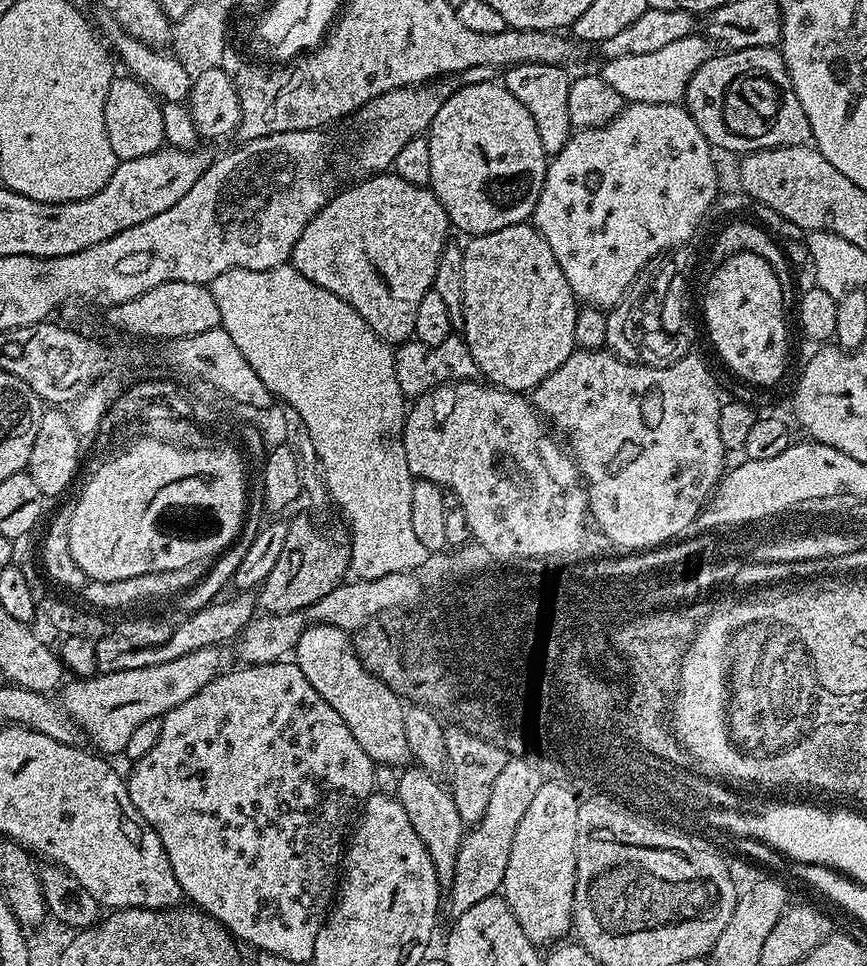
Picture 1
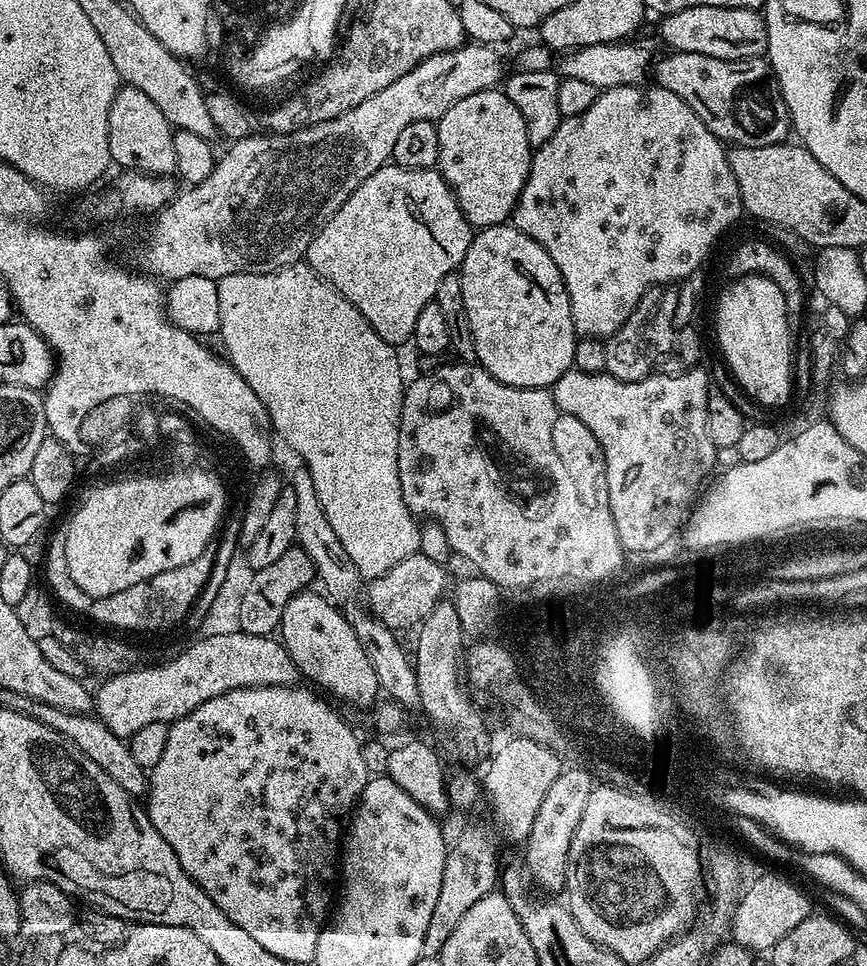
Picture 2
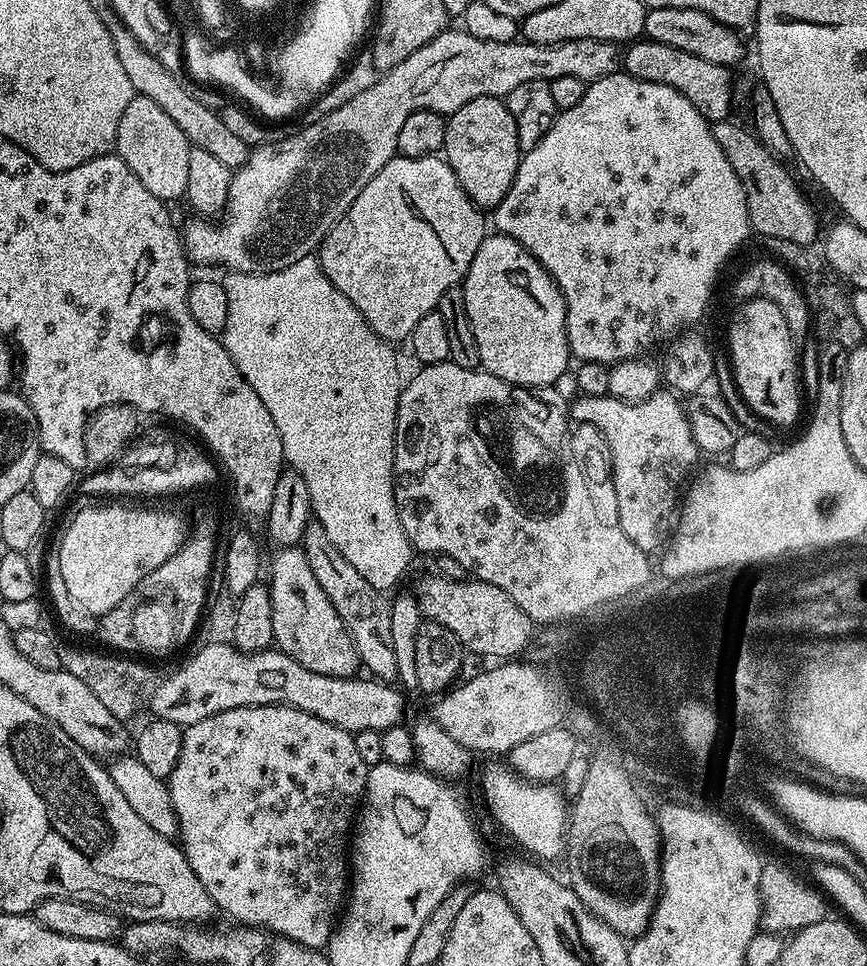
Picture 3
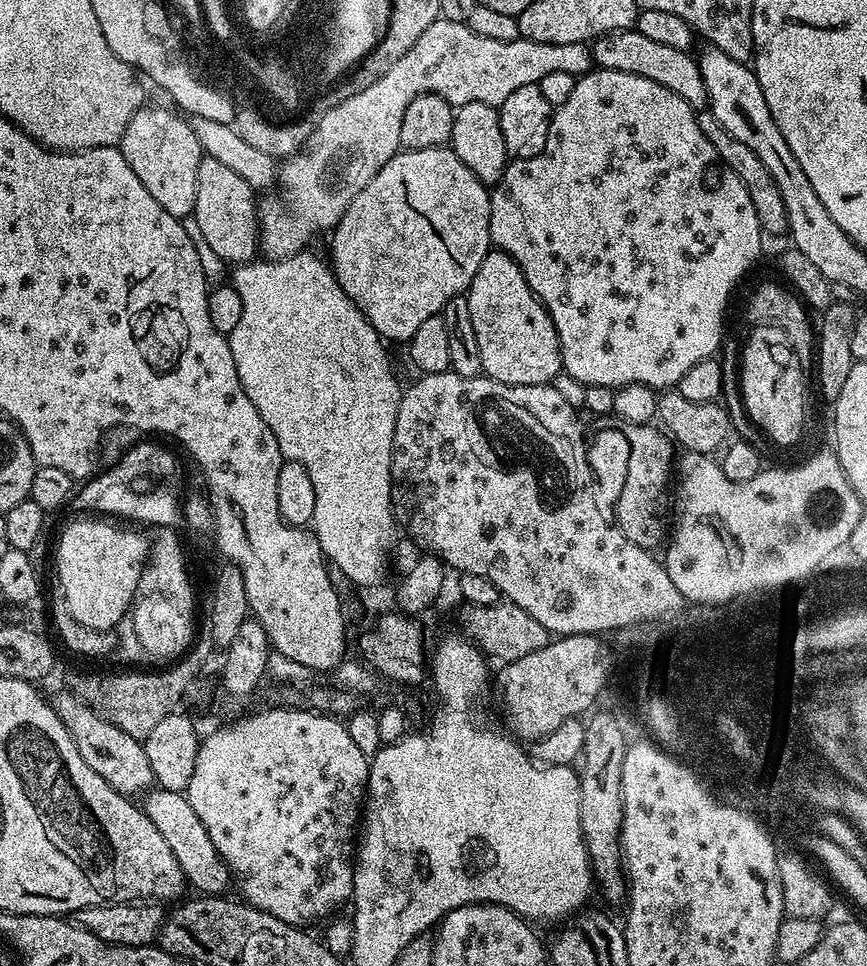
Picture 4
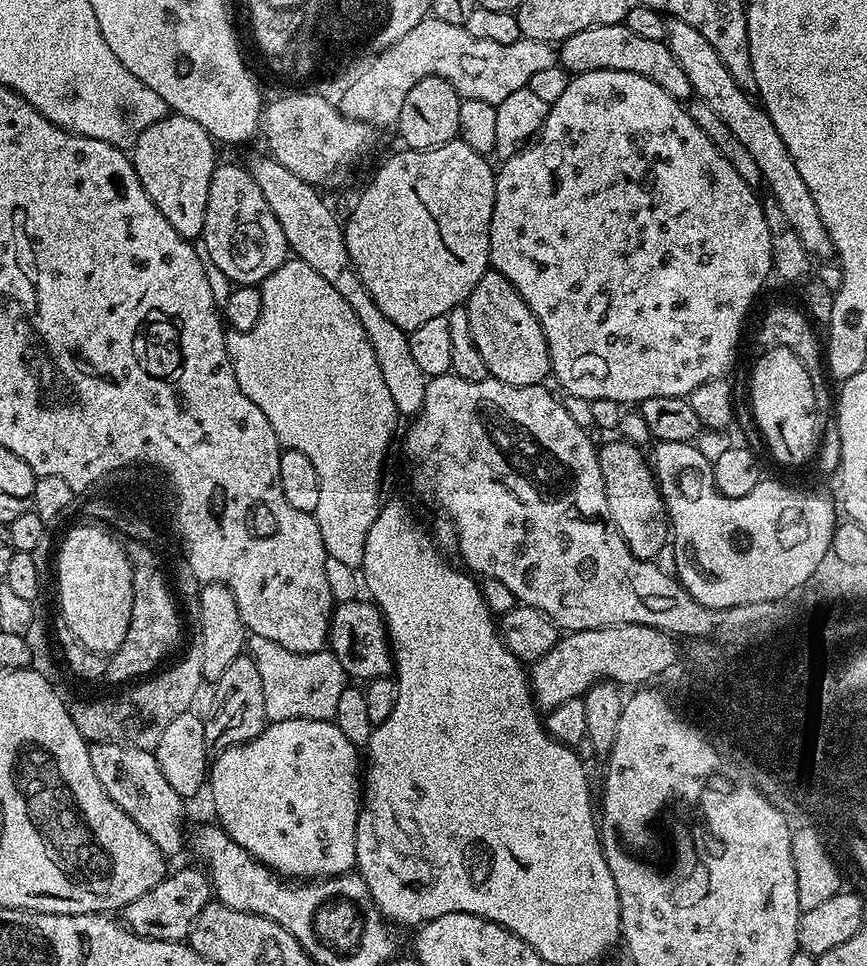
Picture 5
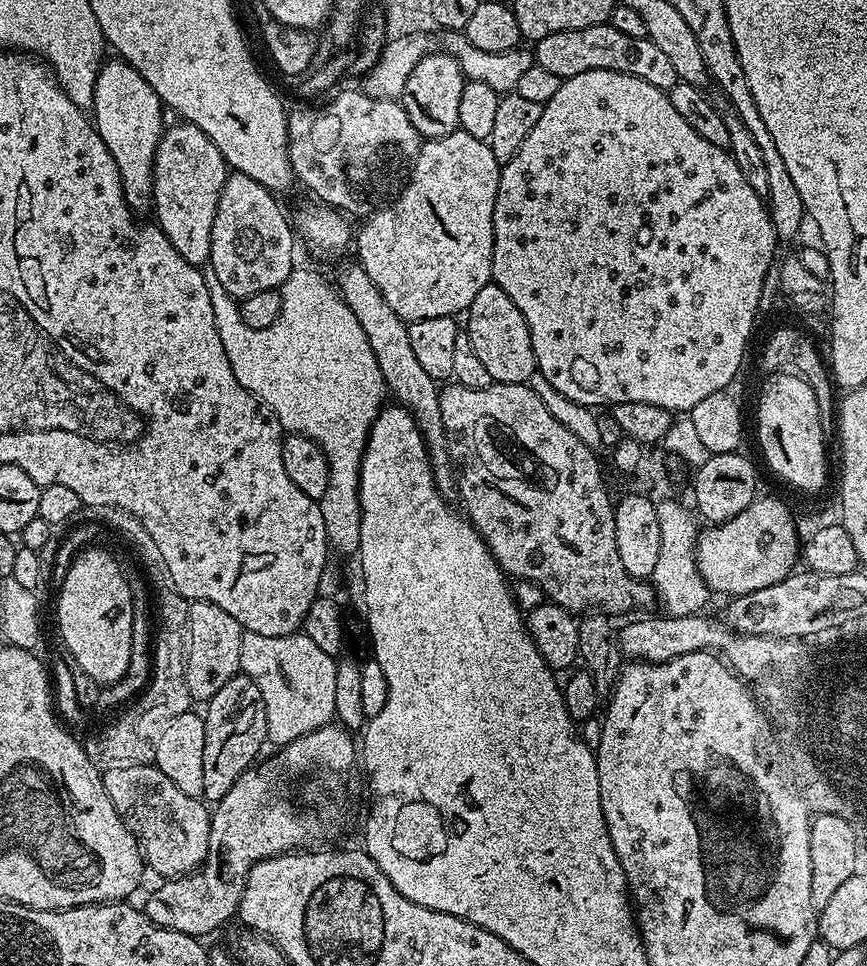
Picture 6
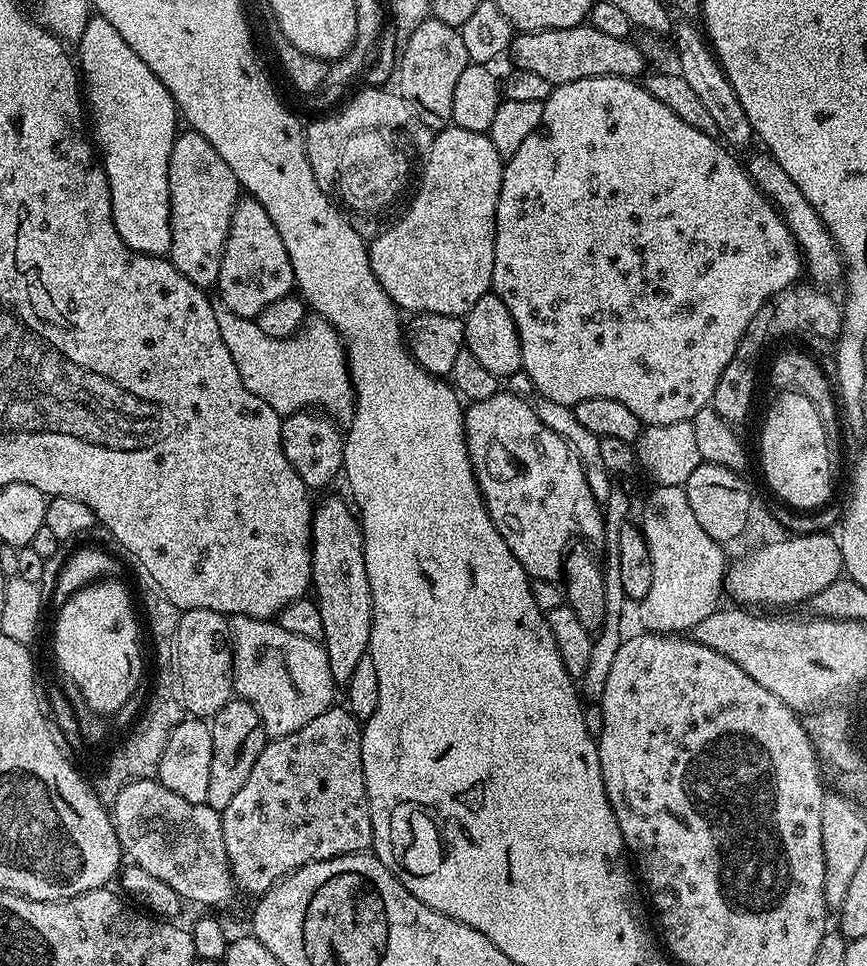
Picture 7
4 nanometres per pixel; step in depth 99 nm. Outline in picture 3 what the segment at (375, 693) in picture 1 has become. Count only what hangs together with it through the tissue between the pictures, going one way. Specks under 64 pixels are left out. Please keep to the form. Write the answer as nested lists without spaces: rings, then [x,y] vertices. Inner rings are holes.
[[[303,547],[281,548],[275,554],[272,565],[266,568],[275,647],[294,658],[294,662],[306,666],[306,670],[327,676],[355,677],[362,665],[354,650],[354,642],[346,626],[342,626],[338,610],[334,610],[330,598],[326,598],[326,590],[318,586],[318,578],[314,578],[314,570],[310,570],[310,562],[306,562]]]

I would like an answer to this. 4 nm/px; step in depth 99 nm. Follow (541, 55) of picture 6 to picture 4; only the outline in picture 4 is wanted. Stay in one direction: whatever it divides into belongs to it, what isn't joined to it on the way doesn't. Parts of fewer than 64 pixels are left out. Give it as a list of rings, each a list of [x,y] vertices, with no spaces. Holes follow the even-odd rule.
[[[635,30],[611,32],[599,36],[591,41],[590,51],[596,68],[622,70],[626,74],[638,74],[642,78],[650,78],[650,82],[658,82],[658,86],[674,90],[674,94],[678,94],[678,98],[685,100],[691,108],[697,110],[708,108],[704,79],[700,73],[697,57],[691,51],[674,50],[674,46],[653,42],[651,38],[646,38]]]

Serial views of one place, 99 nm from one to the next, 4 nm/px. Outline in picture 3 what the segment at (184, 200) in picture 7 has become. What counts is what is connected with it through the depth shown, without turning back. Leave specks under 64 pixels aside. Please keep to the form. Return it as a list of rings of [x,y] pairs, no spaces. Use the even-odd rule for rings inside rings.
[[[133,95],[130,106],[122,113],[122,122],[118,122],[114,152],[130,166],[130,170],[134,170],[138,182],[142,182],[154,198],[171,202],[185,195],[192,148],[186,134],[178,130],[178,125],[159,106],[150,102],[150,98]]]

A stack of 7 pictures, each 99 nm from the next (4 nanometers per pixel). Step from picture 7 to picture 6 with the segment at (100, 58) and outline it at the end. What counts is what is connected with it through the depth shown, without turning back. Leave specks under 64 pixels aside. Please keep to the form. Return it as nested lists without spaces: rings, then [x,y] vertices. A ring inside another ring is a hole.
[[[112,58],[101,64],[99,72],[96,73],[91,109],[93,115],[96,114],[94,123],[98,134],[102,142],[106,142],[106,150],[110,150],[118,166],[128,207],[136,214],[149,211],[152,208],[152,163],[166,127],[165,105],[160,103],[150,82],[146,82],[146,78],[142,78],[142,74],[134,70],[134,66],[122,59]]]

